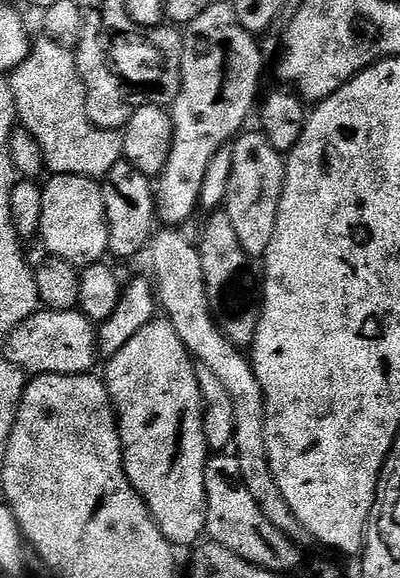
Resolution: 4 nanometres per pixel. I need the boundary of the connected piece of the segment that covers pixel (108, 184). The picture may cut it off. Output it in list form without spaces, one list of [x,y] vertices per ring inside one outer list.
[[[126,160],[113,164],[113,168],[109,168],[109,172],[101,180],[103,188],[103,199],[105,200],[105,216],[107,217],[107,231],[109,232],[109,240],[107,248],[110,257],[119,259],[115,260],[131,260],[127,258],[135,258],[139,253],[148,249],[151,236],[157,226],[157,215],[155,213],[155,187],[152,179],[148,175],[137,172],[137,168],[133,168],[133,164],[129,164]]]

